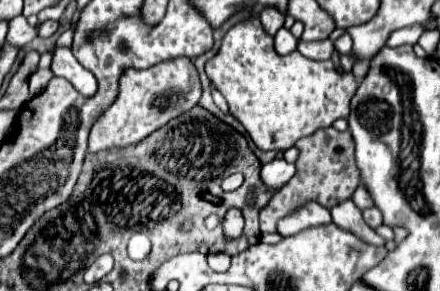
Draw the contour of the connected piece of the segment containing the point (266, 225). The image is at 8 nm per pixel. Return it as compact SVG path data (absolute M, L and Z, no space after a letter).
M333 127L317 129L313 135L307 135L295 143L299 147L299 159L295 161L297 173L293 179L273 195L273 199L261 209L261 233L277 233L277 223L295 213L297 207L303 207L309 201L317 201L327 209L333 209L335 205L351 199L353 191L359 185L357 165L354 152L355 143L349 131L337 131Z

